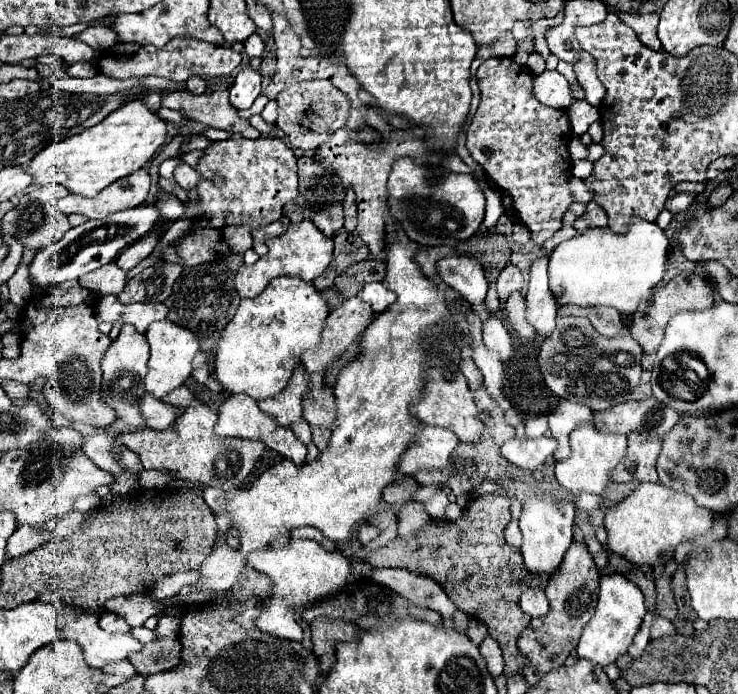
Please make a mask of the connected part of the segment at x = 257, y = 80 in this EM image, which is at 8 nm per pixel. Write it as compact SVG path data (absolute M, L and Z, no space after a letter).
M245 67L235 75L235 81L229 89L229 99L237 109L249 109L255 101L255 97L261 93L263 73L253 67Z

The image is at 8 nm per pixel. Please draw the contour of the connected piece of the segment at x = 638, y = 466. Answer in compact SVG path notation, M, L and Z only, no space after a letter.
M641 433L627 435L629 445L623 461L611 471L611 481L625 483L625 481L657 481L657 457L661 453L661 439L645 439Z

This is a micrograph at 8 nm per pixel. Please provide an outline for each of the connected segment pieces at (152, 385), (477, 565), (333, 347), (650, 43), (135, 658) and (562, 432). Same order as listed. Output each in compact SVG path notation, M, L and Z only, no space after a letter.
M167 319L149 325L145 337L147 337L149 345L151 345L149 373L145 377L145 389L153 397L161 399L163 395L167 395L169 391L181 387L187 381L187 377L191 375L191 361L199 351L199 343L197 343L197 337L189 329L183 329L183 327L171 323Z
M481 495L463 509L461 519L457 519L455 523L431 519L413 537L397 539L387 547L369 553L365 559L373 567L403 567L437 581L447 597L453 599L457 609L483 621L489 629L489 635L499 641L507 677L525 667L525 659L519 657L517 639L523 629L527 629L531 617L519 607L519 595L527 587L547 585L547 575L535 575L527 571L519 549L507 545L503 529L509 519L511 513L507 497Z
M351 297L343 301L337 309L333 309L323 325L321 343L313 351L305 351L301 355L301 363L309 375L325 371L331 361L341 357L349 345L367 329L373 319L373 309L359 297Z
M619 13L621 21L625 25L629 25L639 41L647 47L651 47L653 51L661 49L661 41L657 37L657 23L659 23L659 15L657 13L647 13L647 15L631 15L631 13Z
M173 635L147 643L143 651L131 653L127 659L133 663L139 675L153 675L161 671L171 671L181 661L181 641Z
M561 401L557 409L549 415L549 429L553 433L553 439L559 443L553 457L557 461L569 457L569 433L579 423L589 423L593 419L593 411L587 405Z

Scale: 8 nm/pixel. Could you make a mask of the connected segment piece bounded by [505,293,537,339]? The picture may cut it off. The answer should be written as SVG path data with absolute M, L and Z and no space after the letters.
M511 293L511 297L505 301L505 311L509 317L511 327L525 339L535 339L537 331L533 329L533 325L525 319L525 301L521 293Z

